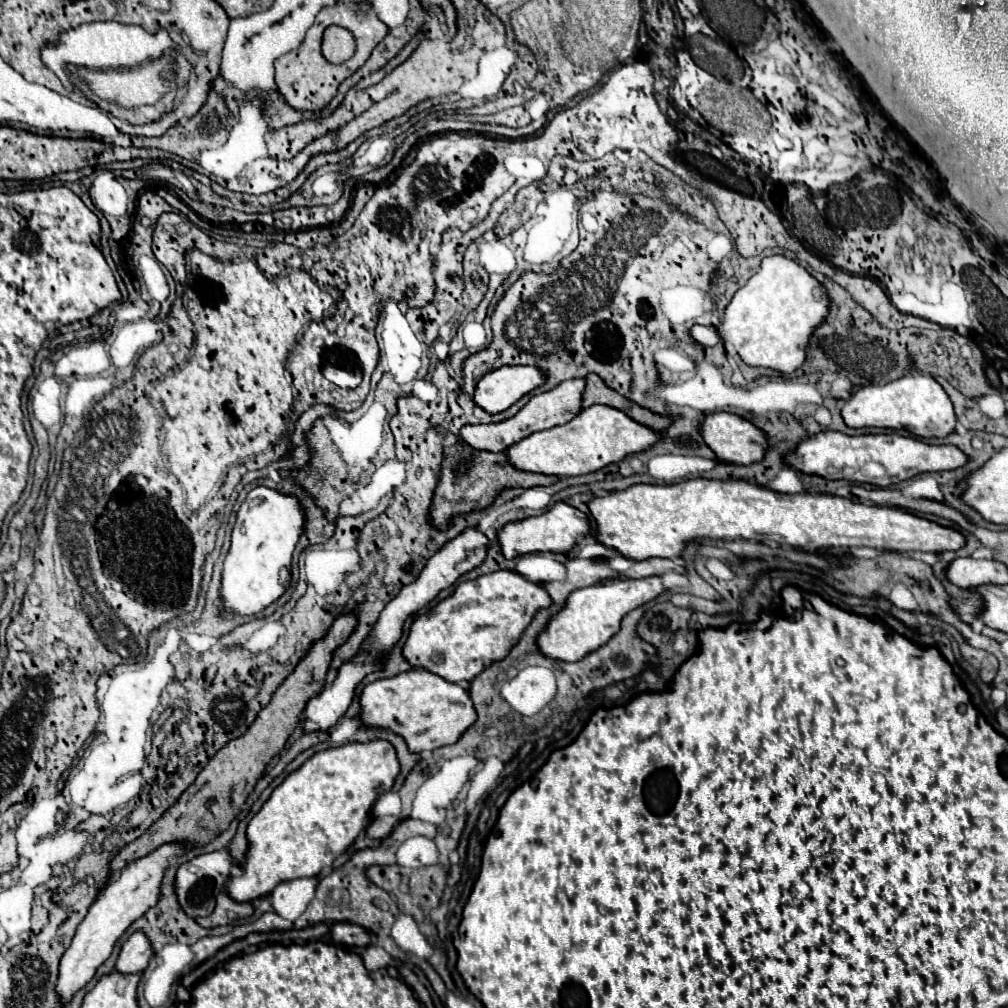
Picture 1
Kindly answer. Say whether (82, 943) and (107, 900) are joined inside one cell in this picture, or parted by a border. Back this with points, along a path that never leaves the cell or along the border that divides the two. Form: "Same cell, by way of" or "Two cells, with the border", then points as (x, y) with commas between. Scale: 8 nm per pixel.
Same cell, by way of (100, 922)

